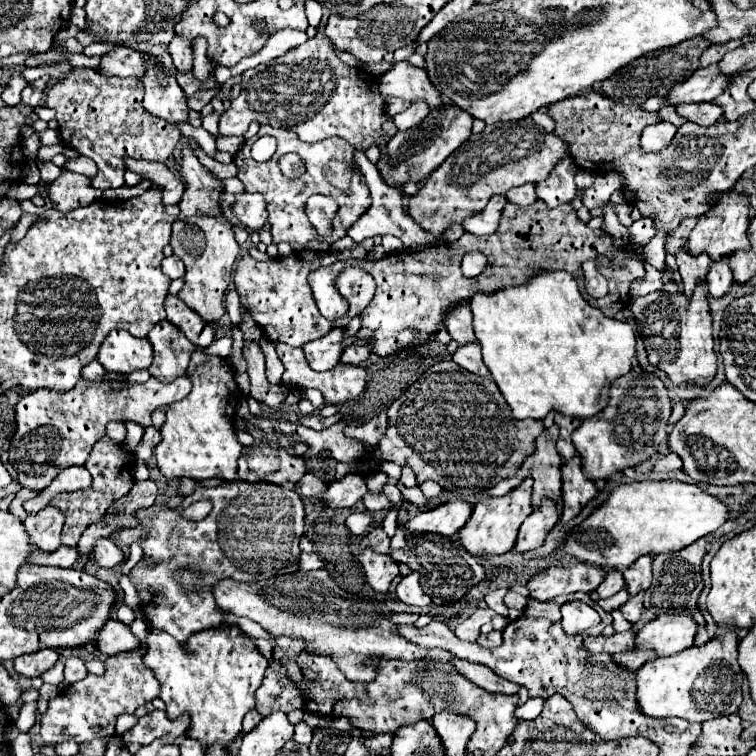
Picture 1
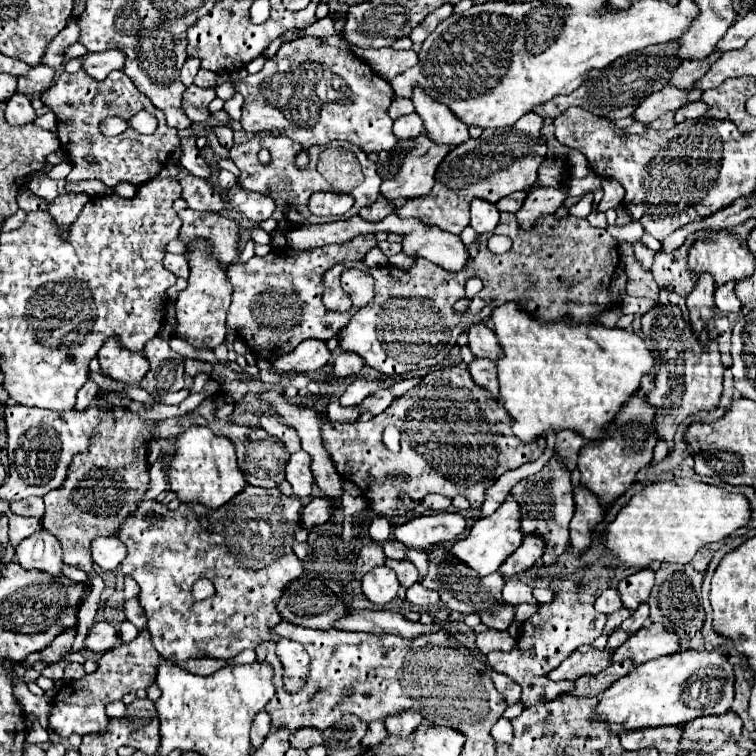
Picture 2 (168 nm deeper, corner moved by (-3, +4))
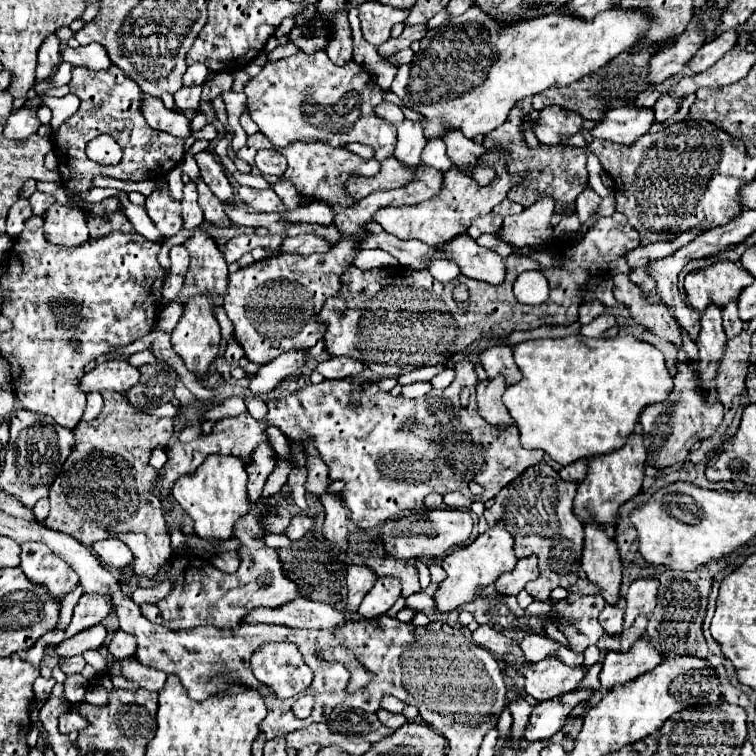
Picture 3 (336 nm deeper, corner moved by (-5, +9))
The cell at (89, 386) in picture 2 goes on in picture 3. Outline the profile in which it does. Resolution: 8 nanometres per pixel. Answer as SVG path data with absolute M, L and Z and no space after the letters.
M88 393L88 403L86 403L86 409L84 409L82 419L84 421L90 421L90 419L98 417L100 409L102 409L102 395L100 393Z

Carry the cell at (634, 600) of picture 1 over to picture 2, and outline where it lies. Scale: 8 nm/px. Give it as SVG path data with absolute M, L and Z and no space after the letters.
M644 604L634 614L630 614L630 618L622 622L622 630L628 632L628 634L634 634L634 632L638 632L644 626L646 618L648 618L648 604Z

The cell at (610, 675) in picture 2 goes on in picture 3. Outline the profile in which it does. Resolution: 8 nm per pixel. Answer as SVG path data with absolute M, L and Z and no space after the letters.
M574 689L572 693L562 693L560 697L542 701L532 709L530 723L526 727L526 739L528 741L538 741L538 739L548 739L556 731L562 729L564 719L570 715L570 711L584 699L592 699L594 693L592 689Z

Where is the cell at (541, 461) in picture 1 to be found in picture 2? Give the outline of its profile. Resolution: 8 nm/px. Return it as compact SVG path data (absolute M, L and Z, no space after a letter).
M554 454L554 458L546 464L546 468L550 470L552 478L548 482L544 480L528 480L528 482L518 482L510 494L516 498L516 502L520 504L520 530L524 536L534 534L540 536L546 542L544 548L544 556L542 556L542 564L550 566L558 560L558 556L562 556L570 544L570 536L568 536L568 524L572 520L574 514L574 494L572 494L572 484L570 484L570 472L562 470L562 464L558 462L558 456Z

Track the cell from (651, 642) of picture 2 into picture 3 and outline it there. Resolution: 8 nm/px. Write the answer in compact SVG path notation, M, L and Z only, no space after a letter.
M640 637L640 641L632 643L632 649L628 653L622 651L610 651L606 653L602 661L600 671L600 683L602 689L612 689L620 683L626 683L650 669L654 669L662 661L662 655L656 653L652 641Z

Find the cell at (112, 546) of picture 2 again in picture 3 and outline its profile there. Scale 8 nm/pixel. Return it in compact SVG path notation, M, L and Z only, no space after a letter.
M104 539L104 541L96 541L92 545L94 553L98 555L102 565L108 567L116 567L116 569L124 569L126 565L130 565L134 561L132 551L128 549L128 545L124 545L120 539Z

